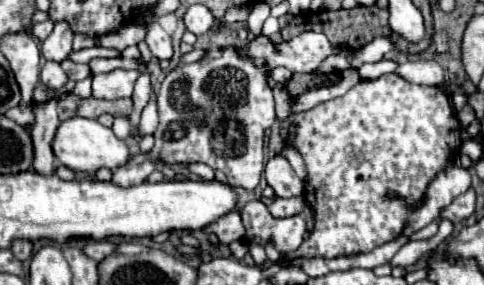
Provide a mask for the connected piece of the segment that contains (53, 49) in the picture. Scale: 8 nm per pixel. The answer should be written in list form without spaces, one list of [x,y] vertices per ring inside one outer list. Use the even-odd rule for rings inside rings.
[[[57,21],[53,33],[41,43],[41,53],[45,59],[63,61],[67,59],[73,43],[73,31],[67,21]]]

